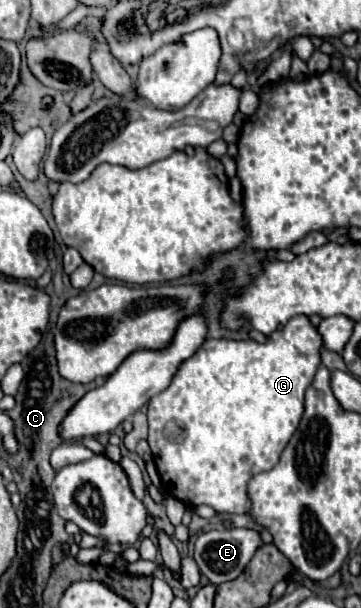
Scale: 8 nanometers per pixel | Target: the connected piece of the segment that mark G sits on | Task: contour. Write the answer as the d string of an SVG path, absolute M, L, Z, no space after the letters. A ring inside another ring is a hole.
M296 316L292 318L282 330L276 330L270 334L270 340L266 344L258 344L254 340L206 340L196 352L194 356L190 356L188 360L184 360L170 386L166 390L162 390L160 394L156 394L154 398L150 398L148 402L148 410L146 410L146 416L148 416L148 444L152 448L152 454L154 454L154 464L160 472L160 478L162 478L162 486L164 490L178 498L180 502L184 502L188 508L196 508L200 504L208 504L212 506L218 514L246 514L250 510L250 500L248 500L248 494L246 494L246 484L248 480L258 474L258 472L264 472L264 470L270 470L278 464L280 460L280 454L284 450L284 446L288 444L288 440L292 438L292 434L296 432L298 424L300 424L300 418L302 418L302 412L304 412L304 392L306 388L312 384L314 380L314 374L318 370L318 364L320 364L320 348L322 348L322 338L318 334L318 330L308 322L306 316Z

